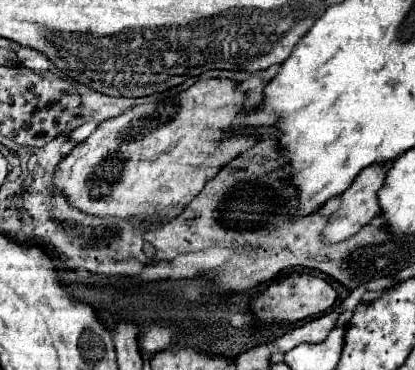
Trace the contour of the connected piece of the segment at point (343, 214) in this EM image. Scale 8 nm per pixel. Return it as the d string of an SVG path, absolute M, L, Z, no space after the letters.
M377 162L369 168L365 168L355 182L341 194L341 208L331 216L329 226L325 228L325 240L329 240L329 244L341 242L353 234L357 234L365 224L369 224L377 214L379 214L379 190L385 184L385 176L387 170L391 168L391 162Z

